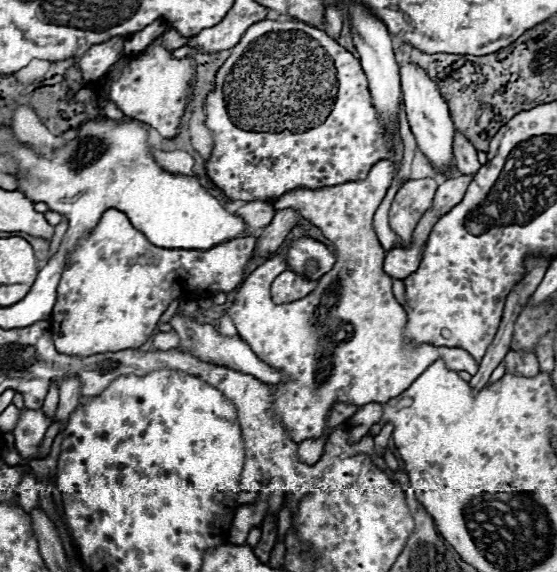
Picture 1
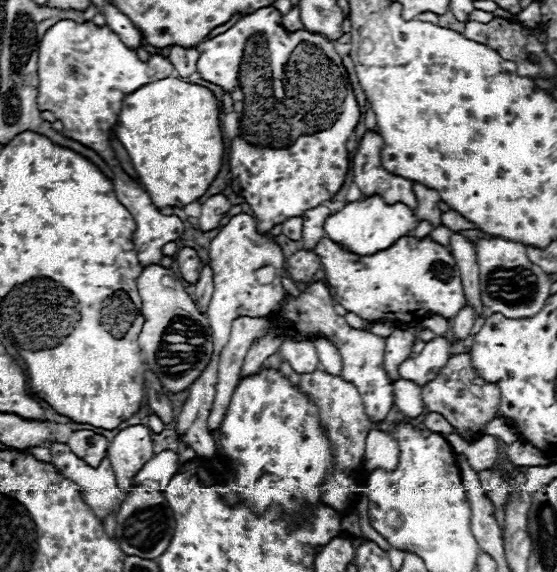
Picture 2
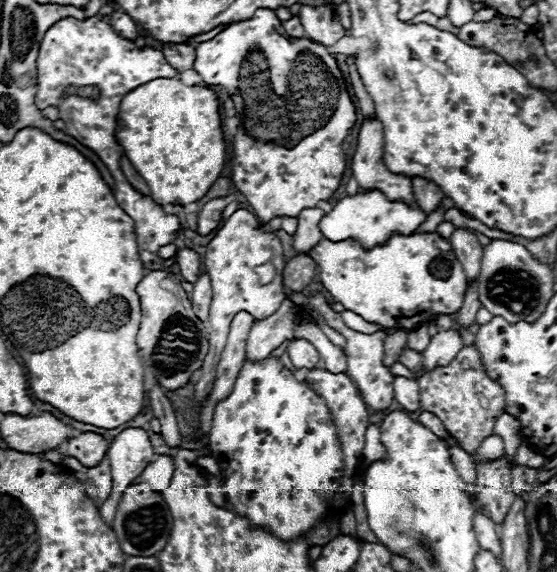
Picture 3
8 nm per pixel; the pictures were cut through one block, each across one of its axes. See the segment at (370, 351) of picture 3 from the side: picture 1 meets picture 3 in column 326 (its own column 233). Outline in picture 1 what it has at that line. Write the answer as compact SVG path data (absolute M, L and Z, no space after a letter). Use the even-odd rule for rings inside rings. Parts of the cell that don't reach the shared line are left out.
M390 160L376 162L370 170L378 170L378 174L368 174L364 180L350 180L338 186L326 186L318 190L316 202L298 202L294 204L280 204L280 208L296 208L300 210L302 218L314 222L326 238L334 240L334 250L346 242L346 270L334 272L330 276L330 286L316 286L306 298L290 302L290 304L274 304L270 298L270 284L274 278L288 270L288 264L284 260L284 254L276 254L268 258L262 266L258 266L240 286L234 304L230 308L230 318L240 334L240 338L252 348L252 352L266 362L274 370L282 370L286 374L286 382L278 382L272 388L272 412L274 418L280 420L280 424L286 428L290 438L294 442L302 440L318 440L326 430L326 420L336 402L352 404L352 406L364 406L368 402L386 402L390 398L396 398L402 394L430 362L436 362L438 358L444 358L448 370L460 372L466 370L470 374L476 374L478 364L466 350L446 350L446 346L414 346L406 342L404 328L406 328L406 312L396 302L392 294L392 278L382 270L382 262L386 252L382 250L372 218L386 196L386 190L392 184L394 178L394 164Z

